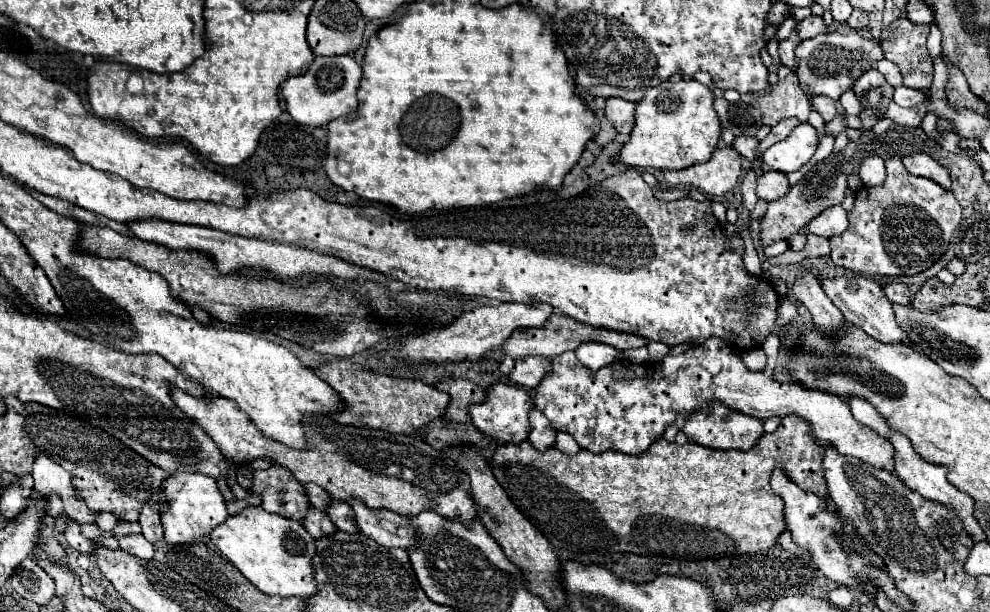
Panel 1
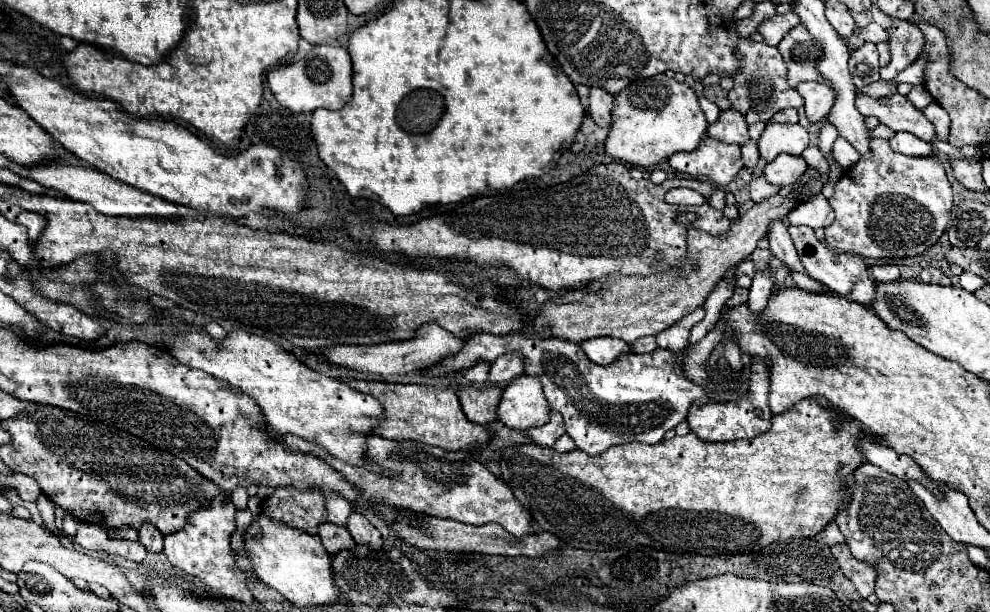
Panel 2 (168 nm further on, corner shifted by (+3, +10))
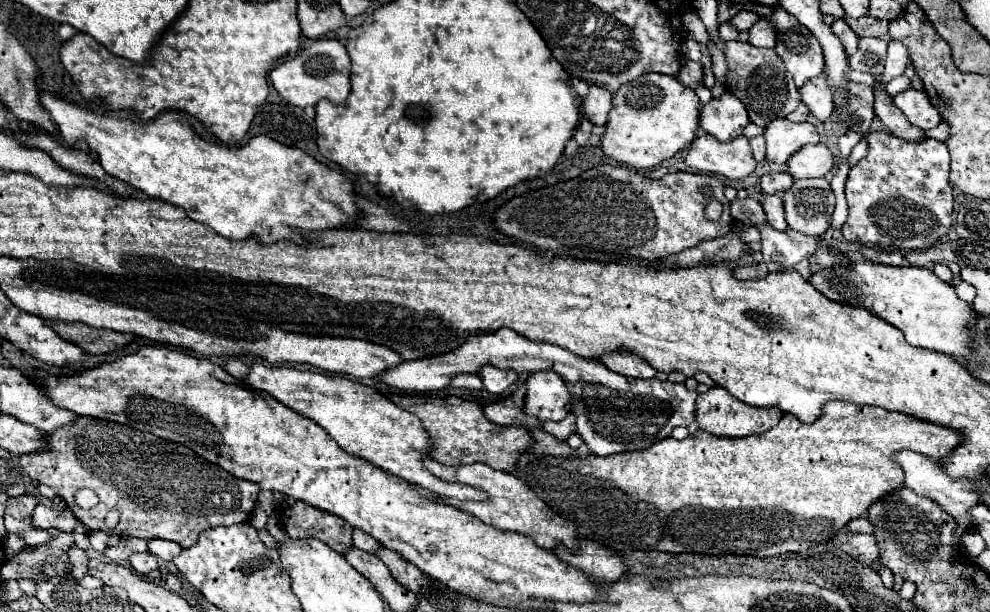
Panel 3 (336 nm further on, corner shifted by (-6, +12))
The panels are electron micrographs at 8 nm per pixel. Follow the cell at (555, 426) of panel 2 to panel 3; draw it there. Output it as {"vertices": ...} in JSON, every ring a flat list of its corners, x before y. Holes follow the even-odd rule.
{"vertices":[[568,413,566,419,562,419,562,421,546,421,546,423,542,425,542,429,544,429,546,433,554,435,554,437,560,439,560,441,566,441,572,433,576,433,576,419,574,419,572,413]]}

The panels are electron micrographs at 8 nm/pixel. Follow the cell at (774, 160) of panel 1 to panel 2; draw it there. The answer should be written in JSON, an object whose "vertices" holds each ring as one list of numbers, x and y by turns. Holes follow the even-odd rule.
{"vertices":[[767,123,759,137,759,155,765,161,773,161,779,153,801,155,809,145,809,133,799,123]]}

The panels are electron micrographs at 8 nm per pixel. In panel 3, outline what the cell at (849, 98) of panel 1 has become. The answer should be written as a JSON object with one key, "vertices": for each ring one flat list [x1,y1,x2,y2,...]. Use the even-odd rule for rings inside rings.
{"vertices":[[910,87,910,89,894,95,892,103,906,115,906,119,912,125,916,125,924,131,936,127,942,121,938,109,932,107,932,101,928,99,928,95,924,91,916,91]]}

